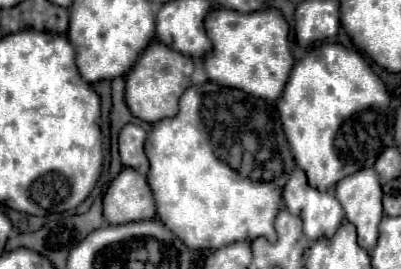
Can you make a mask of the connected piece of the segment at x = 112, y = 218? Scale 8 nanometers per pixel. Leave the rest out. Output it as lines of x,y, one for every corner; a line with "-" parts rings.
122,168
104,194
104,218
110,224
126,224
130,220
150,220
154,216
156,204
146,176
134,168

